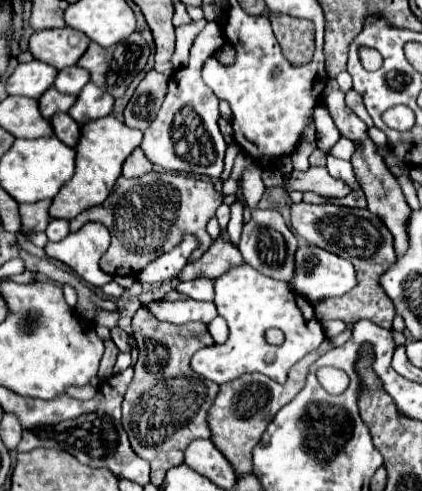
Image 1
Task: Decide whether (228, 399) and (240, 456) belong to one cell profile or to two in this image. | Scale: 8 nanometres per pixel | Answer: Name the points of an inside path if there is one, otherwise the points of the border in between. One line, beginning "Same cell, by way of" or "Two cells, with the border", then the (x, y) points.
Same cell, by way of (236, 428)

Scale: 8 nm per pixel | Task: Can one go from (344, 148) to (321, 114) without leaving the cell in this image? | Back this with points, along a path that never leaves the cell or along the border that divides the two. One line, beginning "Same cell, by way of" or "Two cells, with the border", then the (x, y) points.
Two cells, with the border (327, 153), (331, 150), (331, 148), (335, 146), (335, 144), (337, 144), (339, 138), (342, 137)

